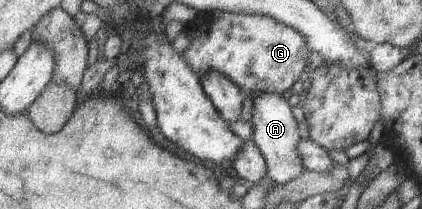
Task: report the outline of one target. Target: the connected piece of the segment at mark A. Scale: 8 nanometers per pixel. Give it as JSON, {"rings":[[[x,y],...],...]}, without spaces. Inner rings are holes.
{"rings":[[[266,92],[261,96],[256,96],[252,102],[252,138],[267,161],[268,180],[278,184],[287,184],[306,171],[297,150],[302,141],[298,121],[292,113],[292,107],[288,105],[288,100],[282,97],[282,94]]]}

